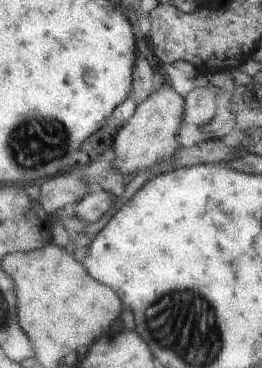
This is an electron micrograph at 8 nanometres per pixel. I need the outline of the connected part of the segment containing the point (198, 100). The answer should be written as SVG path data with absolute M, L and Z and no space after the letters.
M194 87L183 98L183 113L181 125L192 124L200 128L212 119L214 115L214 92L204 87Z

